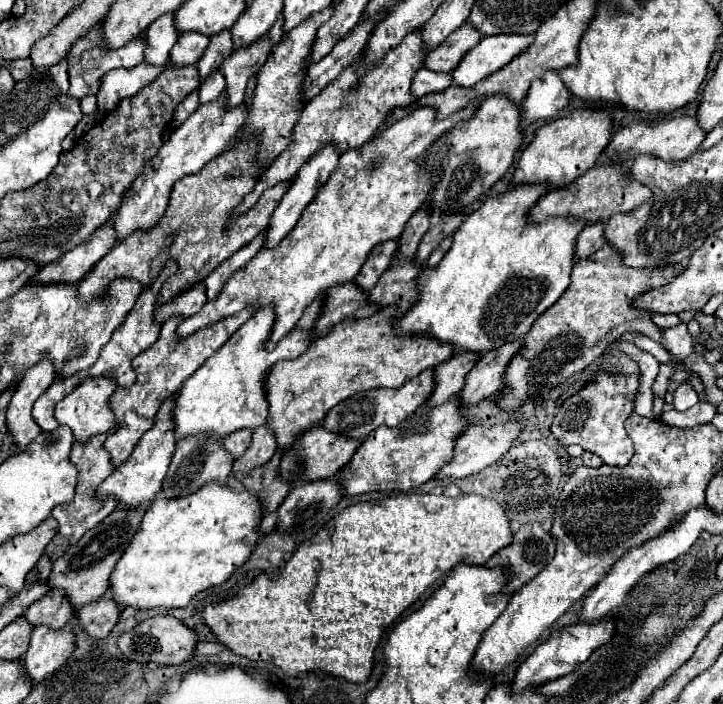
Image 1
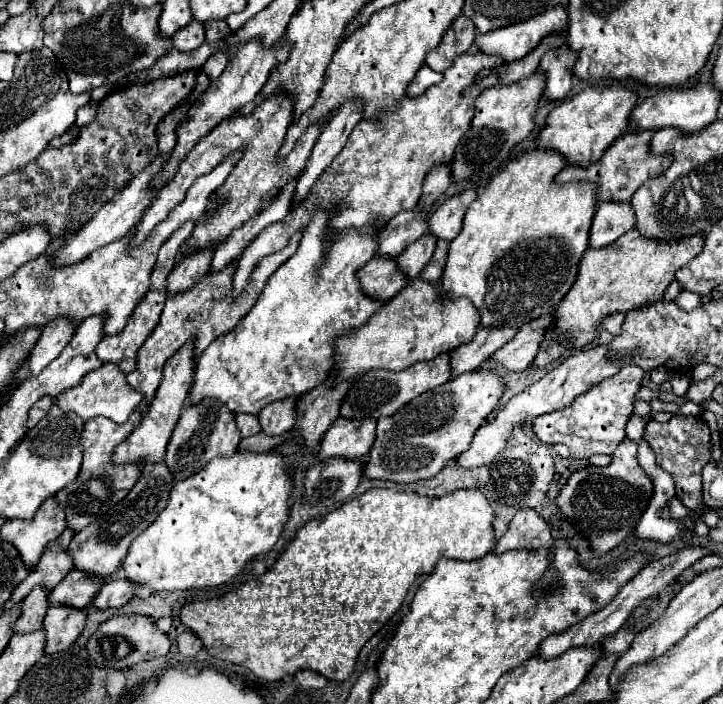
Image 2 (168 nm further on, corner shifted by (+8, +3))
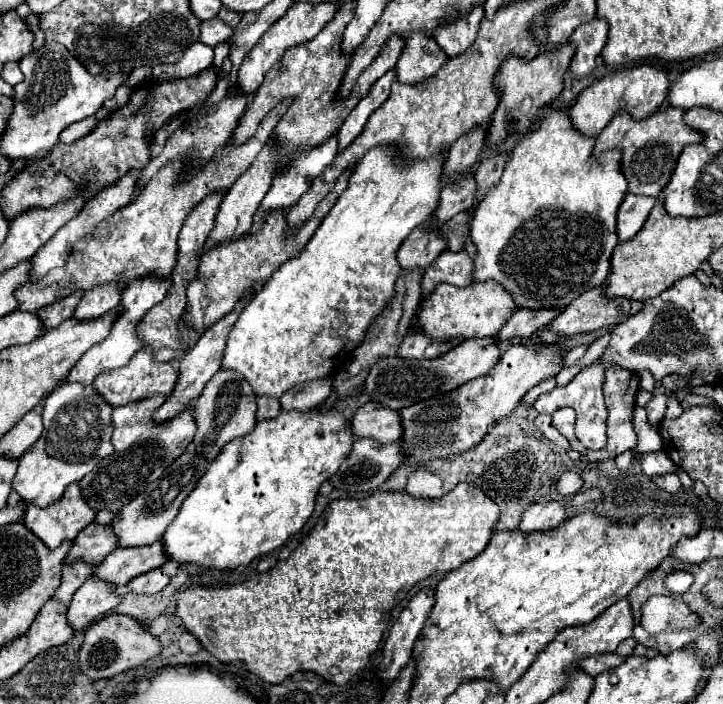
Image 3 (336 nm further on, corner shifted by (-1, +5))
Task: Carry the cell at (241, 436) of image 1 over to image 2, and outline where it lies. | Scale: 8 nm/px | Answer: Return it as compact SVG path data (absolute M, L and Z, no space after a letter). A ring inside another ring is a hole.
M235 415L235 425L241 437L249 437L249 429L251 429L251 435L259 433L259 421L255 415Z

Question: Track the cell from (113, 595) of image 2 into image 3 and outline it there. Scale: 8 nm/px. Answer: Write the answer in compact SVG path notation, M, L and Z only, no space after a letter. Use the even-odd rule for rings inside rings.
M152 569L152 571L146 571L138 577L134 577L128 587L134 591L134 593L144 593L144 595L154 595L158 591L162 591L166 585L170 583L170 577L166 575L164 569Z

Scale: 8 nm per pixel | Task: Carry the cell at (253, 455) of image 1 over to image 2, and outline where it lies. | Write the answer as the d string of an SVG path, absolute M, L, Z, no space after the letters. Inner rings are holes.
M283 399L279 403L269 403L257 415L261 431L265 435L281 435L293 427L295 419L295 399Z

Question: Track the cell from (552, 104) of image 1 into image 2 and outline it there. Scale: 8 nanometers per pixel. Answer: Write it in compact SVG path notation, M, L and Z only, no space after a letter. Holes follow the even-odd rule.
M563 45L559 49L551 49L551 51L547 51L541 57L539 71L545 75L545 89L543 89L543 99L545 101L559 101L559 99L563 99L569 93L569 89L571 89L571 77L573 77L571 71L569 71L569 67L573 65L573 61L575 61L575 55L569 51L567 45Z

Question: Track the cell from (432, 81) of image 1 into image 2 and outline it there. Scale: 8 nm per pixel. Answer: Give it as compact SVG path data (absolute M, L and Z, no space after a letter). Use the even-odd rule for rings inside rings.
M423 65L423 67L417 71L415 79L409 83L407 95L409 95L409 97L417 97L417 95L421 95L429 85L439 83L441 79L443 79L443 73L437 73L437 71L433 71L433 69L429 69L427 65Z

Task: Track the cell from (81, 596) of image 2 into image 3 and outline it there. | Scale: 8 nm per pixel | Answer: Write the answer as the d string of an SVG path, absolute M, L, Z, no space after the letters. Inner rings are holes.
M158 539L152 545L118 547L96 567L94 575L104 581L112 581L114 585L126 585L144 571L162 567L166 561L168 555L164 553L164 545Z

